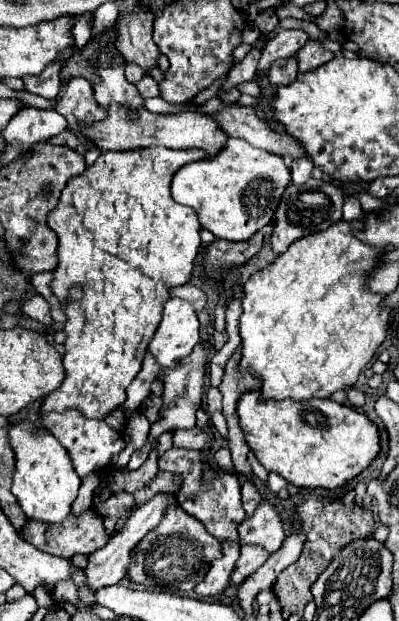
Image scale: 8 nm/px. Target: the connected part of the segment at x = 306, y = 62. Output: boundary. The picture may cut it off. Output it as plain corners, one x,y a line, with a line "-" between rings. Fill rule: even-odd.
307,41
307,45
301,47
297,53
299,71
303,71
303,73
317,69
319,65
325,65
331,59
333,59
333,53
327,51
319,41

